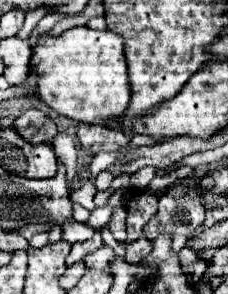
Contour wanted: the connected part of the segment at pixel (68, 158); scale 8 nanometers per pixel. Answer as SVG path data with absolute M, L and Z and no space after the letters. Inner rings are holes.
M59 132L51 144L53 144L57 158L63 160L63 164L67 166L67 180L71 182L77 174L77 148L75 148L73 138L65 132Z

